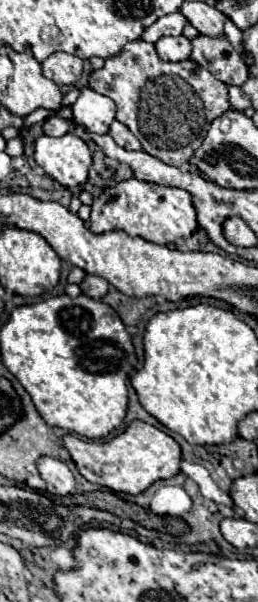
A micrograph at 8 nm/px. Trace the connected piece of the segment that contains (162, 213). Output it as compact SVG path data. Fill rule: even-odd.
M136 178L124 180L114 188L104 190L92 204L90 230L100 234L108 230L124 230L128 236L138 236L154 244L172 244L178 238L188 238L198 230L192 196L180 188L158 186Z

